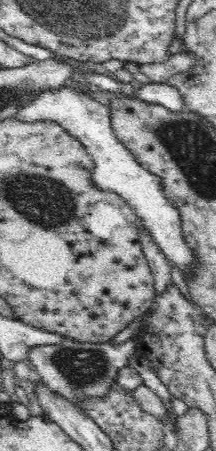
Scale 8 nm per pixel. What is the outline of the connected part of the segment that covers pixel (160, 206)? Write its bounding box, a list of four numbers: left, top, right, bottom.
[19,91,194,277]

